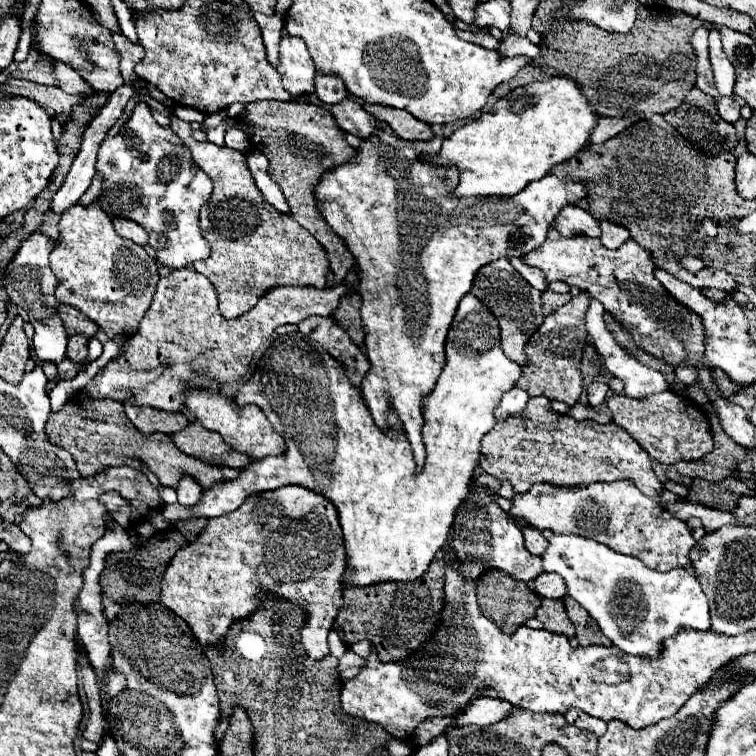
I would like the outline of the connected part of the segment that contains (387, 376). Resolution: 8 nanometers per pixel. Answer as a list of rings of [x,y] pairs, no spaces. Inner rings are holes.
[[[432,126],[432,130],[432,142],[406,142],[398,136],[390,136],[388,132],[378,132],[376,136],[364,140],[358,156],[352,162],[326,172],[320,178],[320,184],[314,188],[318,210],[328,220],[328,226],[338,232],[340,238],[344,238],[350,252],[356,256],[356,266],[360,272],[360,314],[366,334],[366,356],[372,362],[372,370],[362,380],[364,402],[382,432],[390,430],[386,420],[390,408],[402,420],[402,428],[414,452],[416,474],[422,472],[426,462],[426,450],[420,436],[424,426],[422,402],[428,396],[426,392],[434,388],[446,364],[446,334],[462,296],[472,290],[476,272],[498,258],[520,258],[536,250],[546,240],[548,228],[560,208],[576,204],[586,196],[584,184],[558,180],[554,174],[548,174],[528,184],[528,188],[516,196],[478,196],[460,200],[450,194],[460,180],[460,170],[456,166],[420,162],[420,156],[436,156],[444,142],[442,126]]]

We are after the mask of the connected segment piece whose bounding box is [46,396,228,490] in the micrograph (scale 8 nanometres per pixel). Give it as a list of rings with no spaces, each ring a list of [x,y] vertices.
[[[86,396],[86,408],[82,402],[70,400],[60,412],[50,414],[46,424],[46,436],[52,444],[68,450],[78,466],[82,476],[94,476],[96,472],[128,464],[128,460],[142,458],[142,462],[158,476],[162,486],[176,488],[182,476],[194,478],[202,490],[208,490],[216,482],[226,482],[228,478],[220,468],[204,464],[202,460],[180,452],[168,434],[142,434],[124,414],[122,402],[116,400],[92,400]]]

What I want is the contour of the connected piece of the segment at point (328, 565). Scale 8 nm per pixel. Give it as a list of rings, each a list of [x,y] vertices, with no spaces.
[[[286,486],[286,488],[272,490],[272,492],[260,492],[256,496],[248,496],[248,500],[238,510],[234,510],[230,514],[224,514],[220,518],[210,518],[208,526],[204,528],[204,532],[194,542],[190,542],[186,548],[178,550],[178,554],[170,562],[170,566],[168,566],[166,574],[164,574],[164,580],[162,580],[162,604],[168,610],[172,610],[176,616],[180,616],[186,624],[190,624],[190,630],[194,632],[194,636],[198,638],[198,642],[202,646],[218,646],[218,648],[222,648],[228,628],[236,620],[244,620],[252,612],[256,612],[262,606],[262,602],[268,600],[268,596],[270,598],[288,600],[294,606],[300,606],[304,610],[304,614],[306,614],[306,622],[304,622],[304,628],[300,632],[300,640],[302,640],[304,650],[308,652],[308,656],[312,660],[322,660],[324,656],[330,654],[326,638],[328,638],[328,632],[332,630],[332,624],[334,624],[334,620],[338,616],[338,610],[340,610],[340,604],[342,604],[342,582],[340,582],[340,578],[344,574],[344,568],[346,568],[346,548],[344,548],[344,540],[342,540],[342,530],[340,530],[340,524],[338,524],[338,514],[336,514],[332,502],[326,500],[324,496],[320,496],[320,494],[314,494],[314,492],[306,490],[306,488]]]

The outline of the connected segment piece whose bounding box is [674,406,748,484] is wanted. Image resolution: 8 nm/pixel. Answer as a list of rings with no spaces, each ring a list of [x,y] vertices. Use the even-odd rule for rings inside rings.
[[[706,406],[706,414],[712,424],[712,436],[714,436],[714,450],[696,462],[678,462],[674,468],[690,478],[702,478],[706,482],[724,482],[732,476],[732,470],[738,468],[742,460],[746,460],[746,450],[732,442],[732,438],[722,430],[720,420],[712,406]]]

